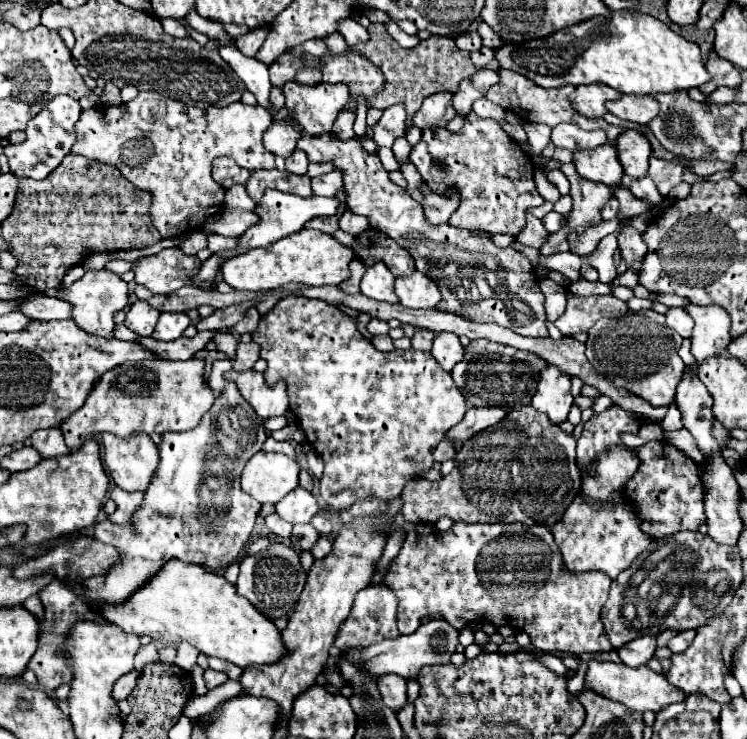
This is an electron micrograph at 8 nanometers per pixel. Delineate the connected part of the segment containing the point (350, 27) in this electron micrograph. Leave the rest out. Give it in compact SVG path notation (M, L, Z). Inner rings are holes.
M347 17L347 19L341 19L339 21L339 25L337 25L337 31L345 37L345 41L347 41L347 45L355 45L355 43L361 43L361 41L365 41L365 39L369 39L369 33L367 33L367 29L363 27L363 25L359 25L357 21L353 21L351 17Z

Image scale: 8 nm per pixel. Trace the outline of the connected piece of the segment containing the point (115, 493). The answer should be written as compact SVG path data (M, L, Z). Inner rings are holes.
M113 487L111 489L111 499L115 501L117 511L109 519L113 519L115 523L129 523L133 511L139 507L139 503L143 499L143 491L129 493L129 491L123 491L119 487Z

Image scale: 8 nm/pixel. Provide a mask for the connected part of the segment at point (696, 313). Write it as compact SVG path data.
M689 305L689 315L695 321L691 335L691 353L701 363L709 355L721 355L731 343L729 313L719 305Z

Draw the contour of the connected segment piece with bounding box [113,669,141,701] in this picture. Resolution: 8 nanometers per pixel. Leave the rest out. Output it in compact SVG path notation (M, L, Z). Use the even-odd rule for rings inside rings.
M133 669L133 671L127 673L127 675L123 675L123 677L115 683L115 687L113 687L113 699L115 699L115 701L125 699L125 697L135 689L139 677L141 677L141 671L137 671L137 669Z

